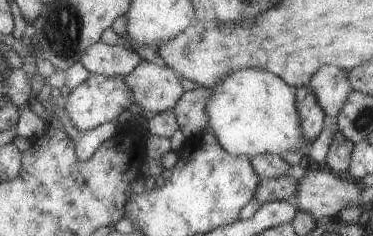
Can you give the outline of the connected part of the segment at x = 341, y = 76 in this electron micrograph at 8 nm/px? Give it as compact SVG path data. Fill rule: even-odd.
M332 65L322 66L306 86L315 94L327 120L334 120L353 91L346 70Z

